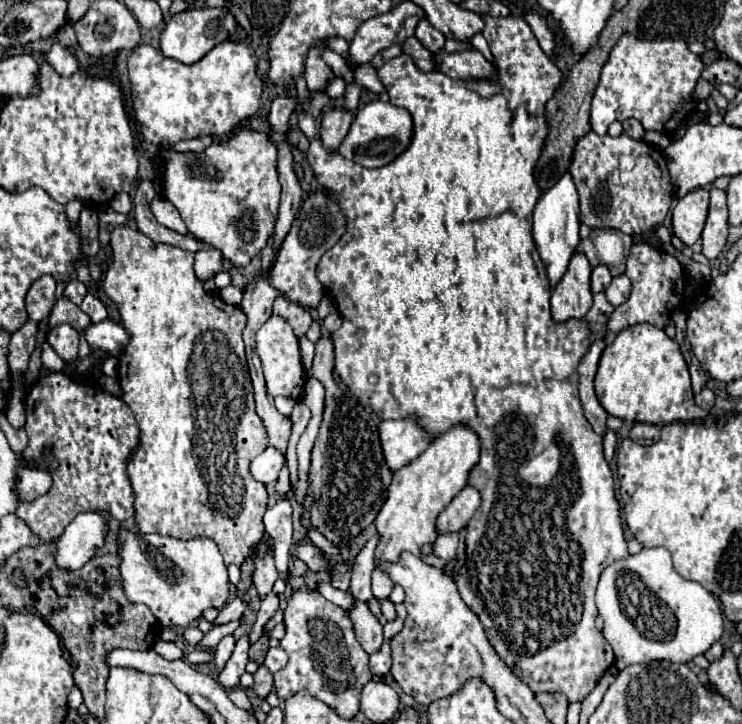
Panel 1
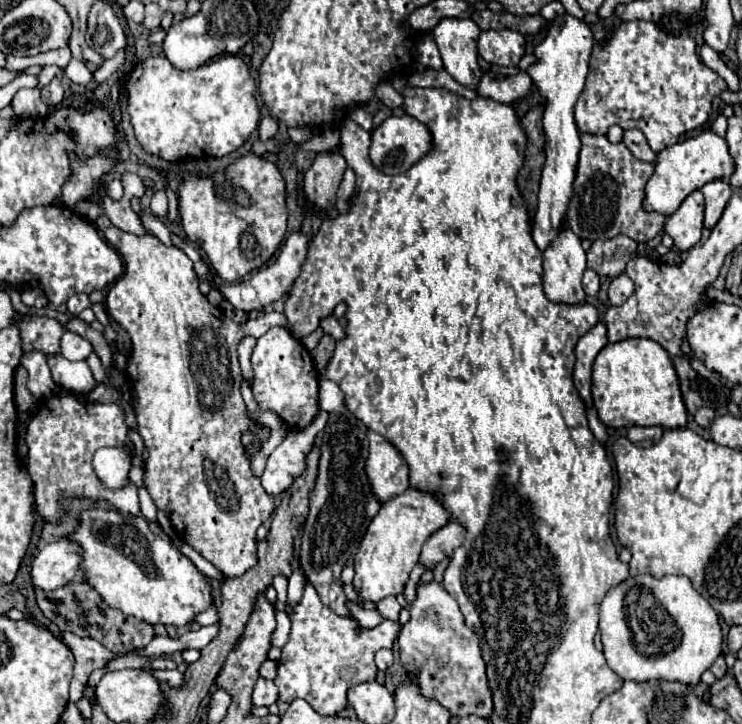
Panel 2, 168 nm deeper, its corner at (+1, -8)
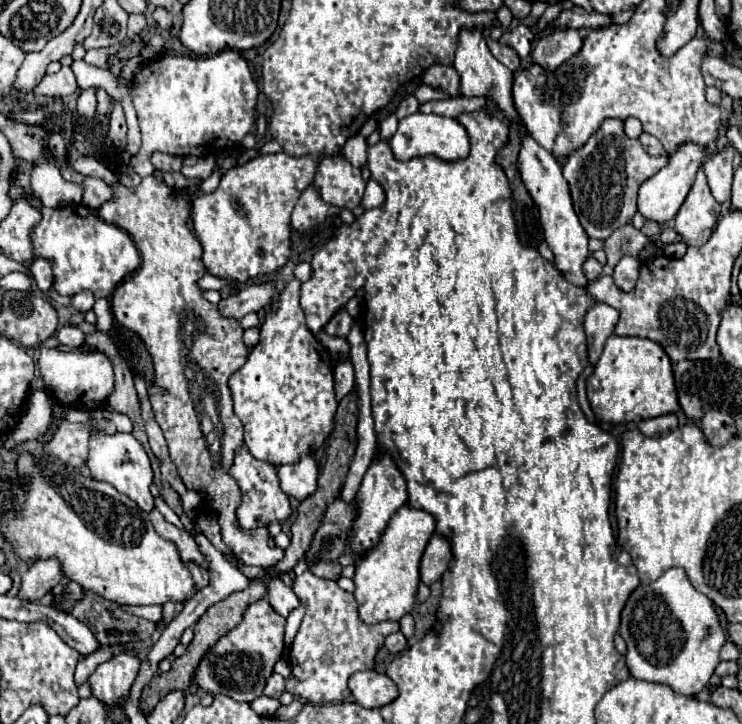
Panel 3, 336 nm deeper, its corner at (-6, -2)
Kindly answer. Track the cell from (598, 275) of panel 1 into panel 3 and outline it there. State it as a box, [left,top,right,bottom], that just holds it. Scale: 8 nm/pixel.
[582,257,602,281]

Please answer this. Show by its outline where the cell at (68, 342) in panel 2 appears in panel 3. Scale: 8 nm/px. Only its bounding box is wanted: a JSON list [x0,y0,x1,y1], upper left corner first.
[56,325,84,349]

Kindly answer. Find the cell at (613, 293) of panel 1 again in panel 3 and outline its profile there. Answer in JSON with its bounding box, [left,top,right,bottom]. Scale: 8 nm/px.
[614,255,640,291]

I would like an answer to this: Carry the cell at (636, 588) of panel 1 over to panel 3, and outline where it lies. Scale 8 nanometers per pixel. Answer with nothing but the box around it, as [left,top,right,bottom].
[620,569,726,697]

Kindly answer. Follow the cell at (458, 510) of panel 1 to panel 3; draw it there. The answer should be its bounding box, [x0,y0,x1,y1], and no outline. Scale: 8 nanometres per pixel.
[420,533,452,585]

